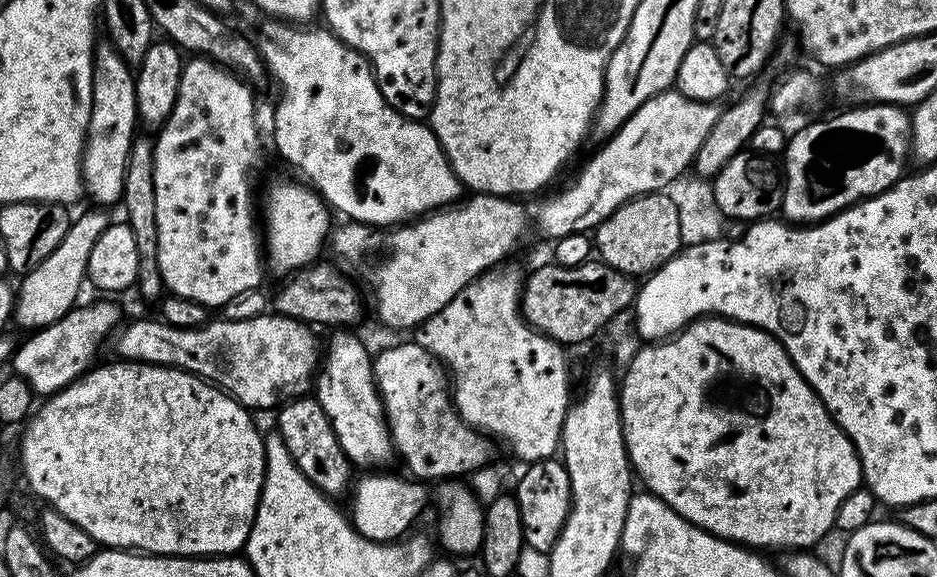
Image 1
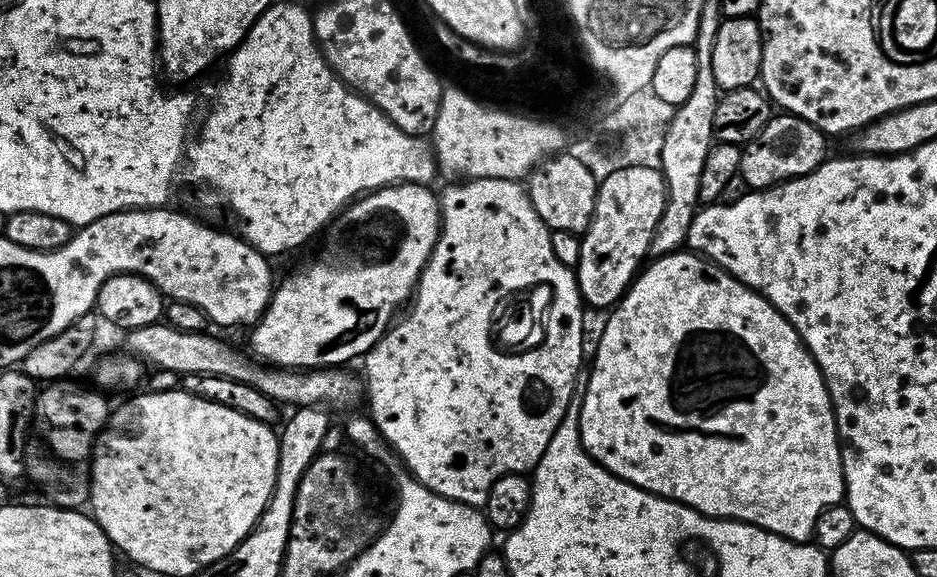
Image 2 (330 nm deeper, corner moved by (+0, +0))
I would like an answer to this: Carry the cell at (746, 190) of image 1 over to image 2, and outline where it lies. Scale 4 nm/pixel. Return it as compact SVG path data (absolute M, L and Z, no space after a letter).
M787 114L773 115L756 137L743 145L739 175L745 179L749 189L774 188L786 180L810 174L819 164L824 163L826 137L801 116Z

